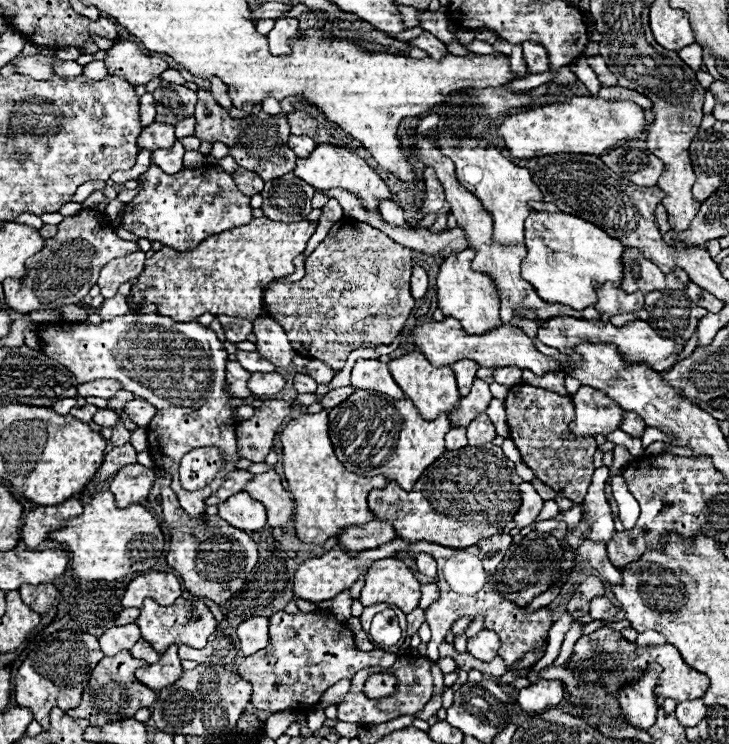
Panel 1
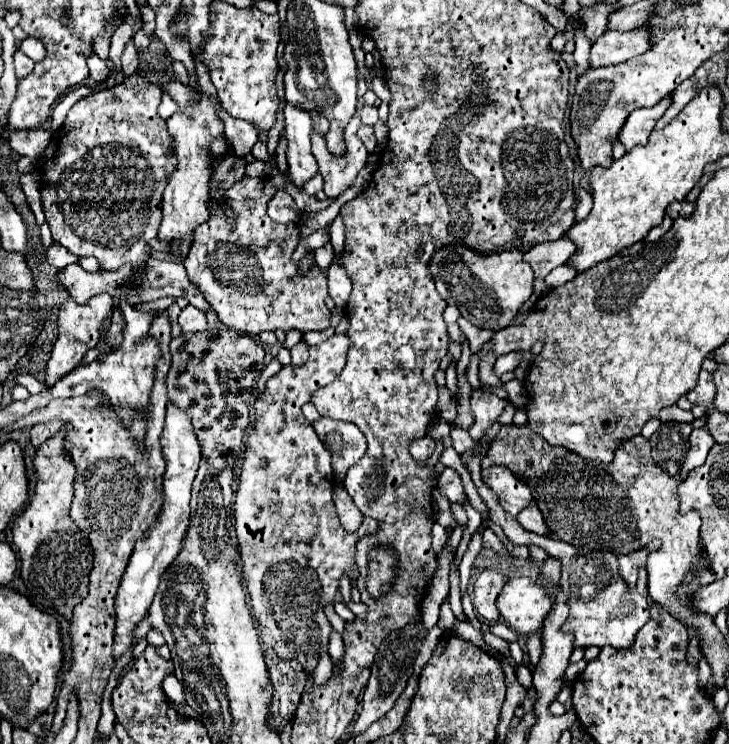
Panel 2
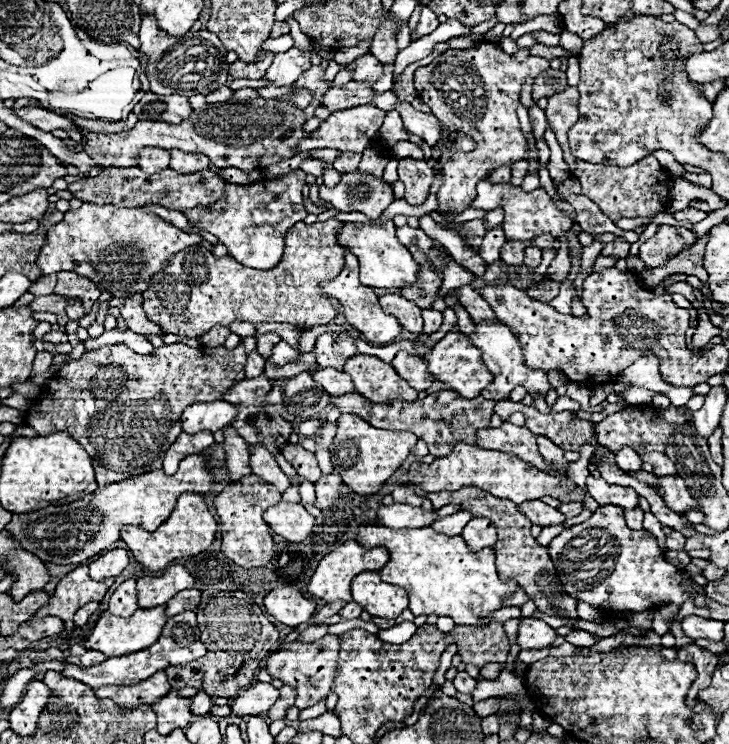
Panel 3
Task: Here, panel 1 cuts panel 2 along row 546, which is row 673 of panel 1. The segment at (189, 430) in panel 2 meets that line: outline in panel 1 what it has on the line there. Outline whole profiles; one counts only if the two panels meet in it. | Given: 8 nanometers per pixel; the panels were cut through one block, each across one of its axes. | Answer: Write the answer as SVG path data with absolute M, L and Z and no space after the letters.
M170 646L156 664L150 664L146 668L138 668L136 670L136 678L152 688L152 690L162 690L170 684L174 684L174 680L178 680L178 676L182 674L182 666L180 666L180 658L178 658L178 646Z

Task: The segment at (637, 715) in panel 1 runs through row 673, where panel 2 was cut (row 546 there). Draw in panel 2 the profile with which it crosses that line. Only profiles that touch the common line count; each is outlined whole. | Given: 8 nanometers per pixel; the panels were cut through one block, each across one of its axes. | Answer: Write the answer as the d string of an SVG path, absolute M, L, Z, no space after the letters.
M654 540L654 542L650 542L650 546L644 546L644 548L636 550L634 554L626 554L626 556L620 556L618 558L618 562L620 562L620 576L624 578L624 582L628 582L630 588L634 588L634 582L638 578L640 566L646 566L648 556L654 550L658 550L658 546L660 546L660 542Z

